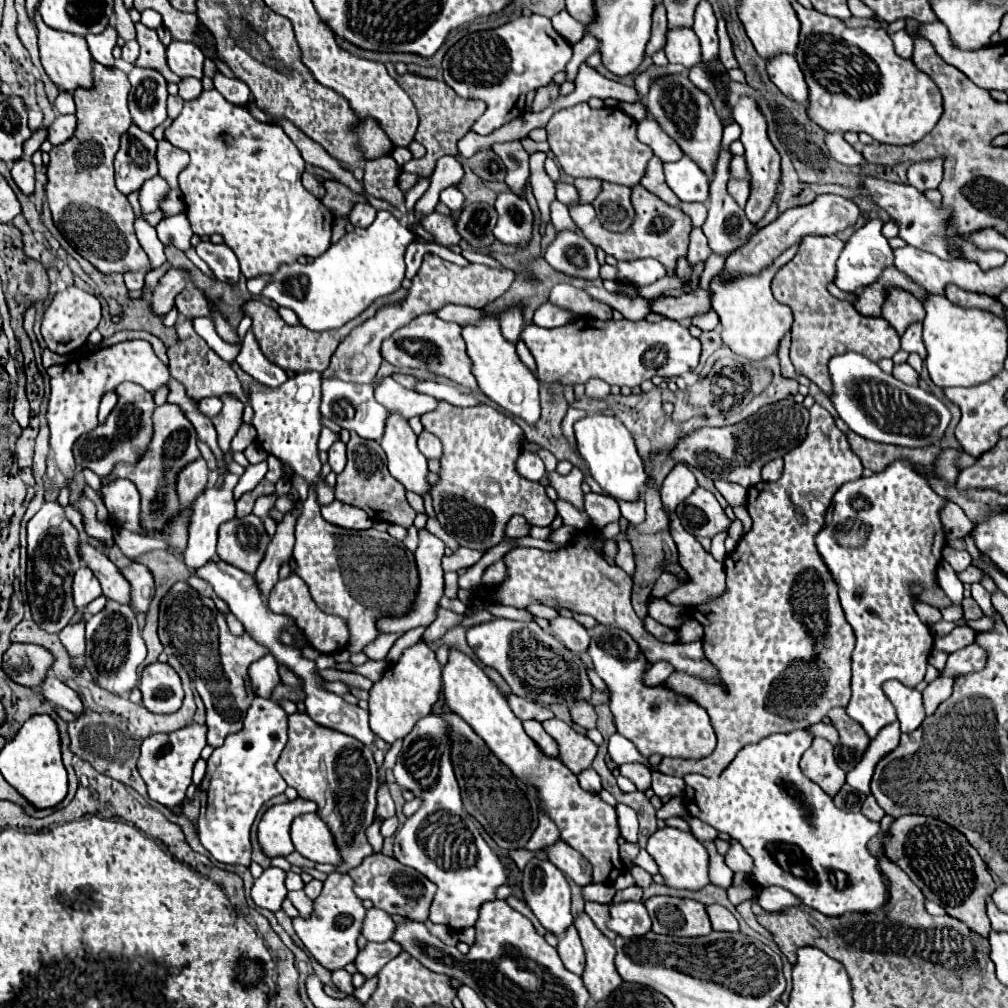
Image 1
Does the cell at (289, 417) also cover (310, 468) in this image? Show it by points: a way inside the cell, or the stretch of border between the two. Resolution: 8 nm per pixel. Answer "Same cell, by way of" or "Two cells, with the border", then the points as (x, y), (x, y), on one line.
Same cell, by way of (306, 441)

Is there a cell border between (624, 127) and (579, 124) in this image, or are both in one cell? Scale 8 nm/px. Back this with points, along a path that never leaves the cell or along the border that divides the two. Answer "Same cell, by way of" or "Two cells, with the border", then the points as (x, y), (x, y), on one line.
Same cell, by way of (604, 137)

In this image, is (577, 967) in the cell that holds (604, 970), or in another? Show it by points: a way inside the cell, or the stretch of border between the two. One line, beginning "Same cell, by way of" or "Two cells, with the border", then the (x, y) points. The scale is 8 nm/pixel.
Two cells, with the border (573, 925), (576, 927), (576, 930), (578, 931), (585, 952), (585, 968), (584, 973), (581, 976)

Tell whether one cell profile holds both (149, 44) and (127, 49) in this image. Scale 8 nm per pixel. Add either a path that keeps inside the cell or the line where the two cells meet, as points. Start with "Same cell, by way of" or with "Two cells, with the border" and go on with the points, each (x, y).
Two cells, with the border (134, 65), (135, 61), (138, 59), (139, 56), (139, 44), (136, 39)

